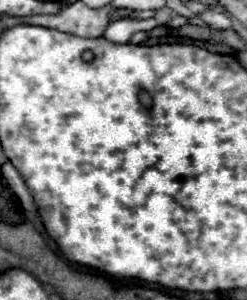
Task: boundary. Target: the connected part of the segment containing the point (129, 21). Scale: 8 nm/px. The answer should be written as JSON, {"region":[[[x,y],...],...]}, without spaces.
{"region":[[[118,18],[114,20],[106,32],[104,32],[104,38],[106,40],[112,40],[112,42],[118,42],[118,44],[124,44],[132,38],[132,34],[140,32],[140,30],[154,30],[156,28],[156,20],[150,18],[150,20],[138,20],[138,18]]]}

